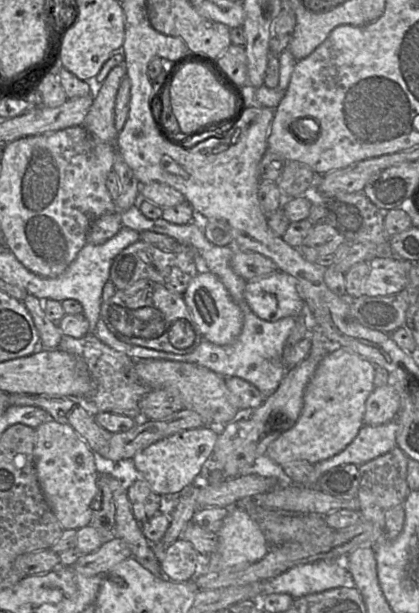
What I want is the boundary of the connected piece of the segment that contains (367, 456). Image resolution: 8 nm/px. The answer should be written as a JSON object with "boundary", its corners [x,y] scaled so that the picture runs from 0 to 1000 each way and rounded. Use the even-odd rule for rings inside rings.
{"boundary":[[[943,684],[902,695],[883,695],[869,692],[857,701],[845,718],[833,726],[828,726],[823,732],[819,732],[814,737],[804,739],[802,742],[797,742],[785,749],[747,757],[747,768],[737,777],[735,786],[728,791],[716,791],[716,793],[754,794],[764,778],[773,772],[778,772],[780,768],[785,768],[788,765],[802,760],[826,759],[826,757],[842,757],[850,760],[859,760],[883,750],[890,750],[914,741],[921,741],[924,737],[947,729],[945,711],[950,700],[952,695]]]}

